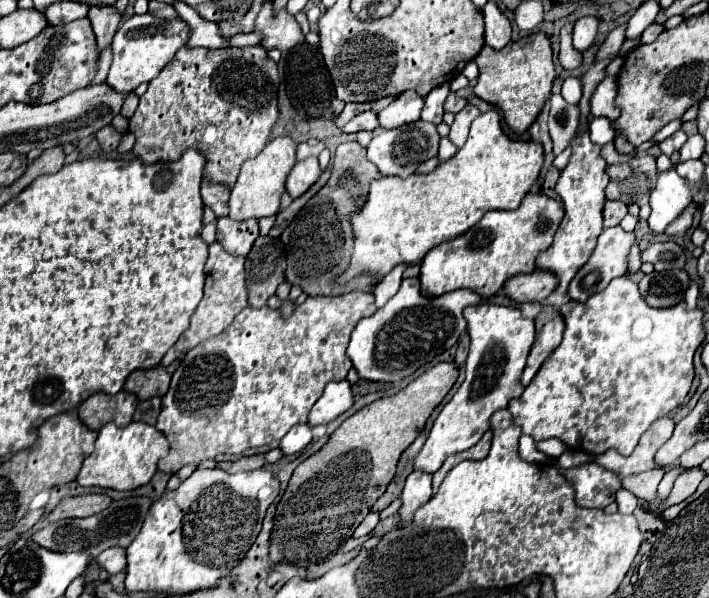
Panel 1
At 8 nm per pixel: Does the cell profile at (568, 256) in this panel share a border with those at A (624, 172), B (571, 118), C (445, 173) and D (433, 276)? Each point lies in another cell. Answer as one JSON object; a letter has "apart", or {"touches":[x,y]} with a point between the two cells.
{"A":{"touches":[607,181]},"B":{"touches":[574,137]},"C":"apart","D":{"touches":[554,233]}}

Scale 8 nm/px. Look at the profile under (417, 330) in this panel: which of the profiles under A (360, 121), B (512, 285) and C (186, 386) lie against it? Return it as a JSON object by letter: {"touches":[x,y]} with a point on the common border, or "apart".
{"A":"apart","B":"apart","C":{"touches":[352,333]}}

